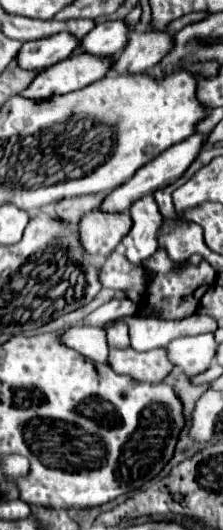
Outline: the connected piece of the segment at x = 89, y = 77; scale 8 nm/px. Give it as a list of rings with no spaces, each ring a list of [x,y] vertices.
[[[72,55],[44,71],[40,71],[34,81],[20,91],[20,97],[40,101],[50,99],[52,95],[64,95],[86,87],[88,83],[104,77],[110,71],[112,59],[94,59],[92,55]]]

